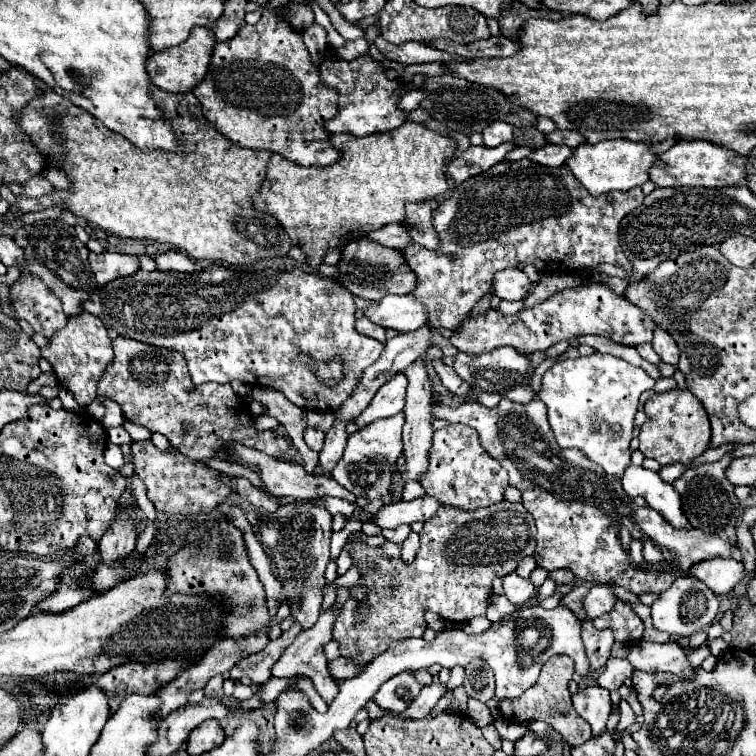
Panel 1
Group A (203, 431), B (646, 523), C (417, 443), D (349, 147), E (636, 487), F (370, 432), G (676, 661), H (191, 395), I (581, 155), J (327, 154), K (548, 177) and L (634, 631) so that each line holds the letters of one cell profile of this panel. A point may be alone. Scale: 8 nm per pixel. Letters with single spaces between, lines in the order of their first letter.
A H
B
C
D
E
F
G
I
J
K
L

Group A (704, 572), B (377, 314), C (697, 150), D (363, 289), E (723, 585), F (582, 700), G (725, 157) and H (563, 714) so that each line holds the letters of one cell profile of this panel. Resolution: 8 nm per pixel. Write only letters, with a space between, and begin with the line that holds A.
A E
B
C G
D
F
H

